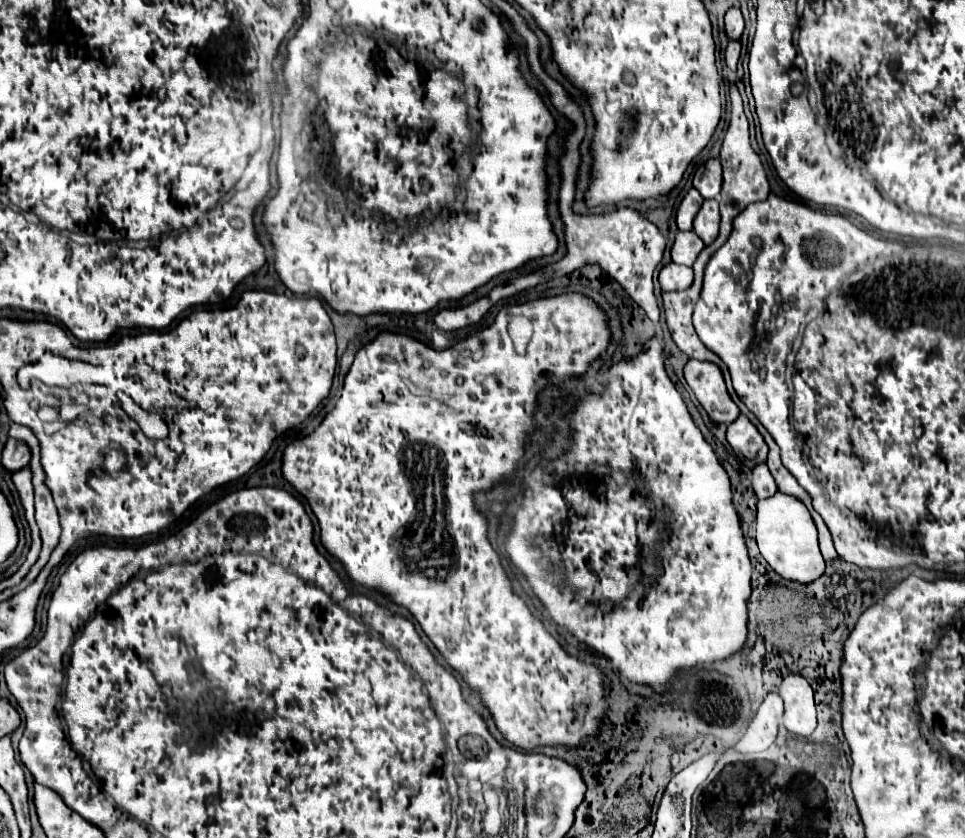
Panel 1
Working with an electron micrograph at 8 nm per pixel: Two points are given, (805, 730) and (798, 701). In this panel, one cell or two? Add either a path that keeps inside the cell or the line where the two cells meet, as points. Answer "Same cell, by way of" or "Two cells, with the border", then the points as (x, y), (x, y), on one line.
Same cell, by way of (805, 716)

